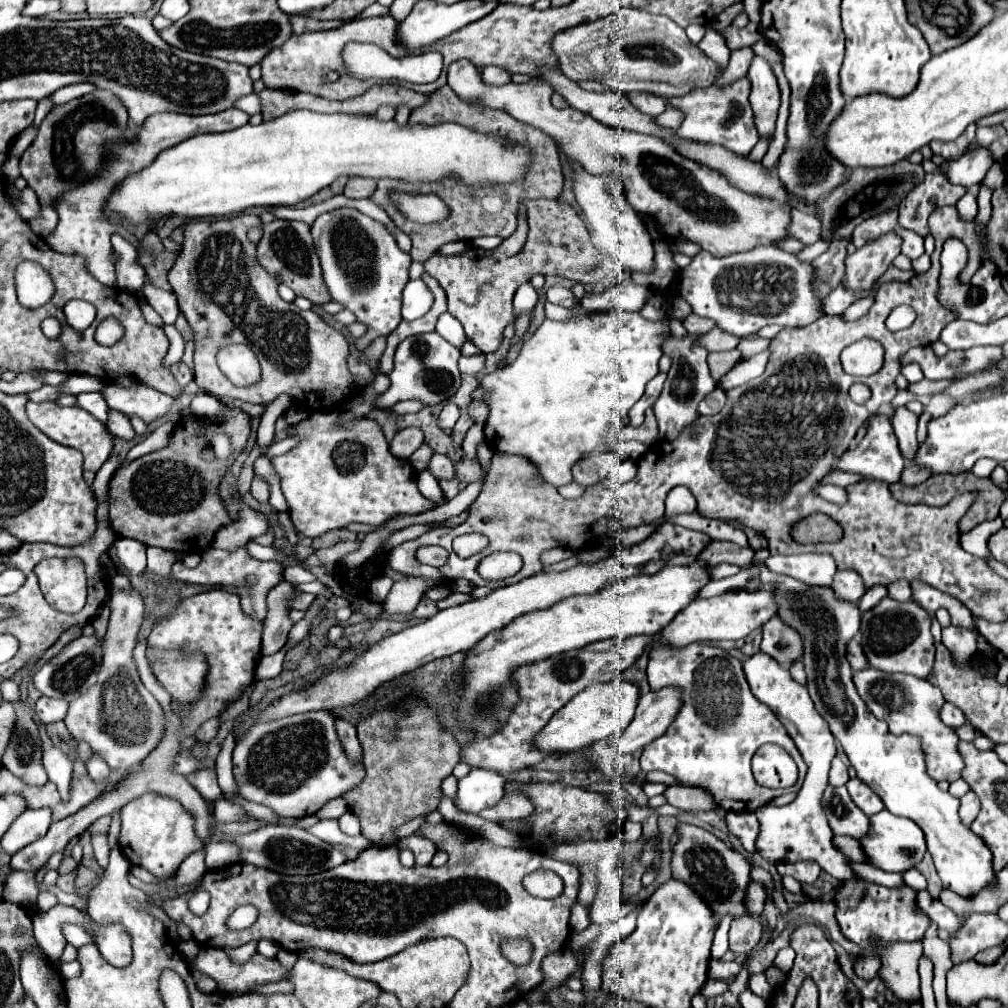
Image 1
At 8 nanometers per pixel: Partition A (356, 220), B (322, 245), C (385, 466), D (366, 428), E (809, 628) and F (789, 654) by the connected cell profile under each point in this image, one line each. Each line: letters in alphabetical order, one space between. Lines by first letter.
A B
C D
E
F

